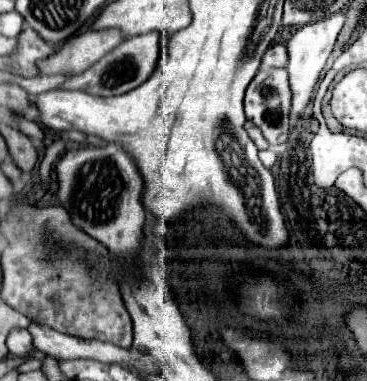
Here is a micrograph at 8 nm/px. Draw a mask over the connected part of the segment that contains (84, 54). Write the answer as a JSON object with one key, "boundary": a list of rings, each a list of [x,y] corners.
{"boundary":[[[119,28],[87,30],[79,36],[69,38],[51,58],[41,60],[39,70],[41,74],[81,74],[97,60],[101,60],[101,56],[117,48],[117,44],[123,40],[125,36]]]}

